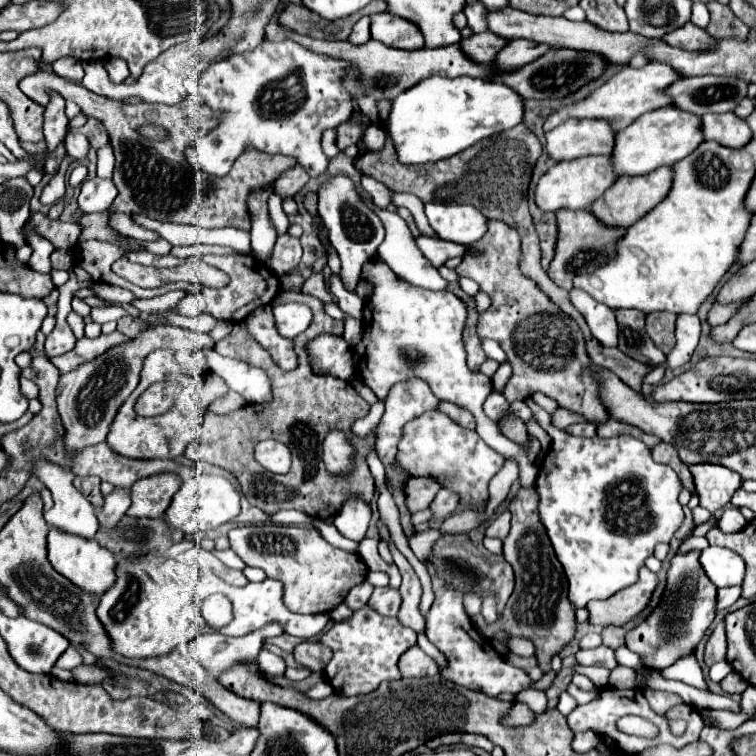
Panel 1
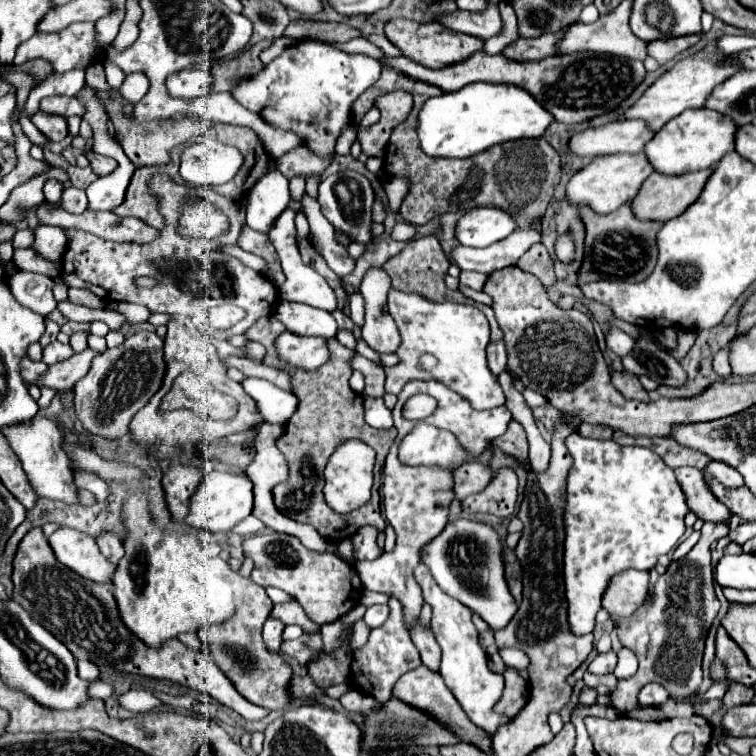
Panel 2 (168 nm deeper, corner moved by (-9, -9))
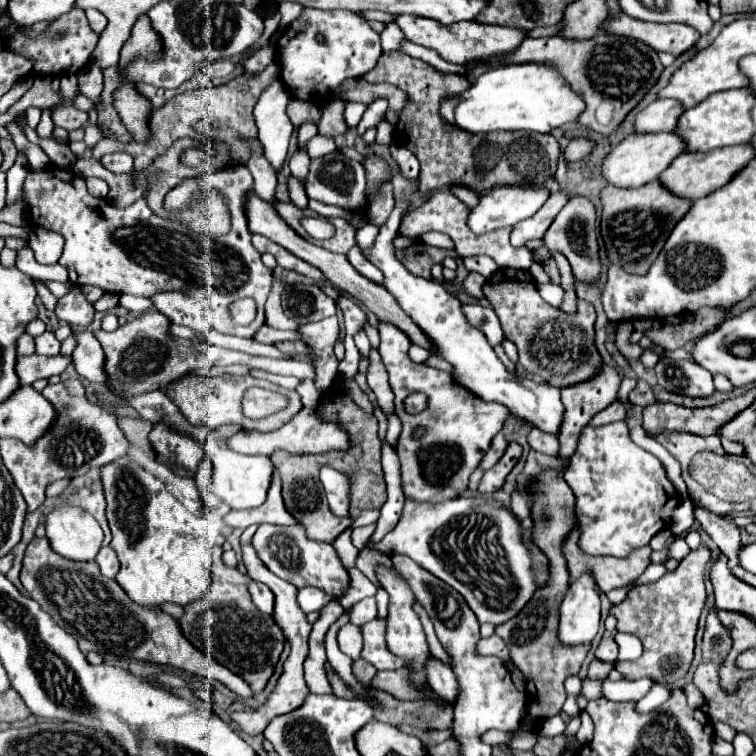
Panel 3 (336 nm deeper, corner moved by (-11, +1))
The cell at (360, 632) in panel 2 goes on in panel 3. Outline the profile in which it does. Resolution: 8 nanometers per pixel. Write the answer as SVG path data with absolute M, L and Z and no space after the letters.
M345 624L339 634L337 634L337 640L339 640L339 646L341 650L351 656L353 660L357 660L361 656L361 648L363 648L363 636L361 636L361 630L351 626L351 624Z

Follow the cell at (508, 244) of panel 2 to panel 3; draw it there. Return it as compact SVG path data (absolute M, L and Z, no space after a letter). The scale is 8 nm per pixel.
M557 190L549 196L549 200L543 204L543 208L539 210L539 214L515 224L513 232L511 232L511 244L513 246L523 246L527 240L539 240L543 238L543 234L547 232L547 228L551 226L551 222L555 220L557 212L569 202L569 194L567 190Z

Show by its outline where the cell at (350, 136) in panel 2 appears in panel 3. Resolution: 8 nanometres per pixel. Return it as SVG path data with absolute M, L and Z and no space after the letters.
M347 102L347 108L345 108L345 118L347 118L347 124L349 124L349 126L357 126L365 110L367 110L367 104Z

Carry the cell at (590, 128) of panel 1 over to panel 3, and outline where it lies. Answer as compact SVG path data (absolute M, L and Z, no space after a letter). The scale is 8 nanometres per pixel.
M659 98L653 104L649 104L643 112L637 114L635 130L637 132L671 132L675 130L679 116L685 112L683 104L679 100L671 98Z

